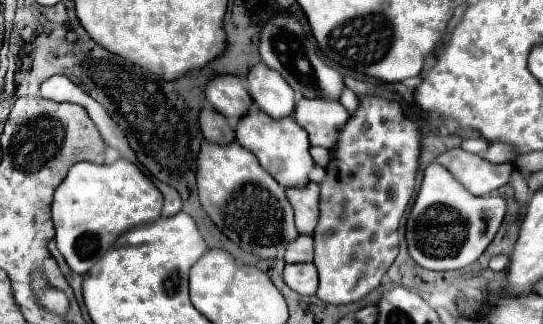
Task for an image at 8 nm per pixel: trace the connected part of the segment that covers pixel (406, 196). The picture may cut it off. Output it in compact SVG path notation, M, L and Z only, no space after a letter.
M364 95L358 99L358 109L342 125L338 141L330 153L326 165L326 177L320 181L318 199L318 225L314 229L314 265L320 275L320 287L316 295L332 305L344 305L362 299L380 285L382 275L390 269L398 255L398 227L404 211L414 193L418 157L420 157L422 131L418 123L404 115L398 101L378 95Z

